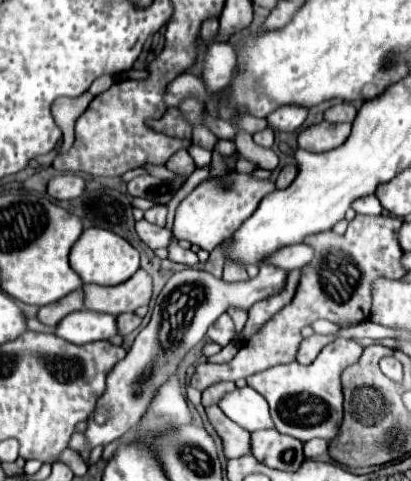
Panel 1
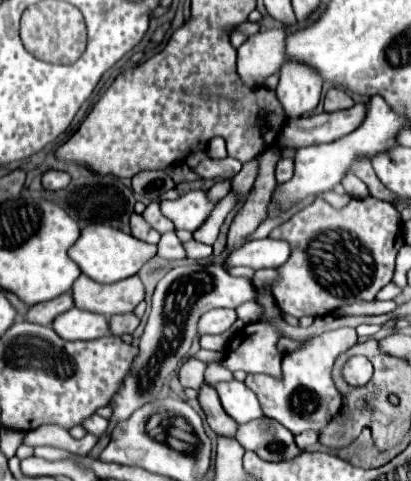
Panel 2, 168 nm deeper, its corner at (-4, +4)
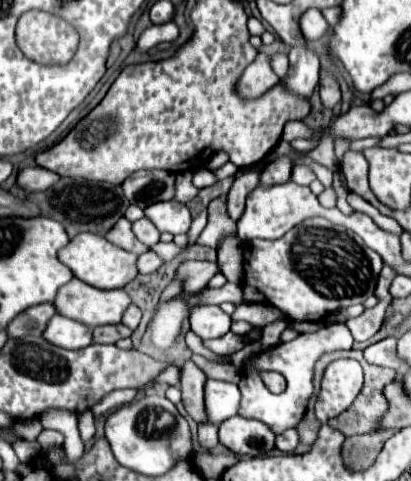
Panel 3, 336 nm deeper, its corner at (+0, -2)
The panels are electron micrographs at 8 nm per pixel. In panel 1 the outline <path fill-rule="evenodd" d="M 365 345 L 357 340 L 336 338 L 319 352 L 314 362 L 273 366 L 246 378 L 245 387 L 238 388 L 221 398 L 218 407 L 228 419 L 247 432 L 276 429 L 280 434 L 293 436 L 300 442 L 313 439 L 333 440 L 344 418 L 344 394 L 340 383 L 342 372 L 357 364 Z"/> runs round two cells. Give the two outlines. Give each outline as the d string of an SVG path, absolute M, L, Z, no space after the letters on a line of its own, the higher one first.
M336 338L319 352L313 363L302 365L295 361L273 366L249 376L246 384L267 400L274 429L280 434L293 436L303 443L313 439L331 441L339 433L344 418L342 372L357 364L364 347L357 340Z
M249 385L223 396L218 407L247 432L274 429L267 400Z

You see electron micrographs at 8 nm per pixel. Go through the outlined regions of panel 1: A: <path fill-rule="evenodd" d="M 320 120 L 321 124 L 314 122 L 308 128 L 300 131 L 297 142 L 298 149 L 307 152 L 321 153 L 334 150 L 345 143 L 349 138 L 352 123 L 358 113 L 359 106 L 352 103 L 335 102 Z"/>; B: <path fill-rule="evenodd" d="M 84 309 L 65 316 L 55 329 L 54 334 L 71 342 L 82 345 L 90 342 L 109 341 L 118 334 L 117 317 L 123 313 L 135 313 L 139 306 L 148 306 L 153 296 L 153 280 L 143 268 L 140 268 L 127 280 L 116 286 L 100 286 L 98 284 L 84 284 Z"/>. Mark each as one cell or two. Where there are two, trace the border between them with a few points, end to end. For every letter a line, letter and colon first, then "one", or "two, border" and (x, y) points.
A: two, border (322, 119), (330, 123), (348, 122), (351, 124)
B: two, border (84, 309), (111, 313), (115, 317)

